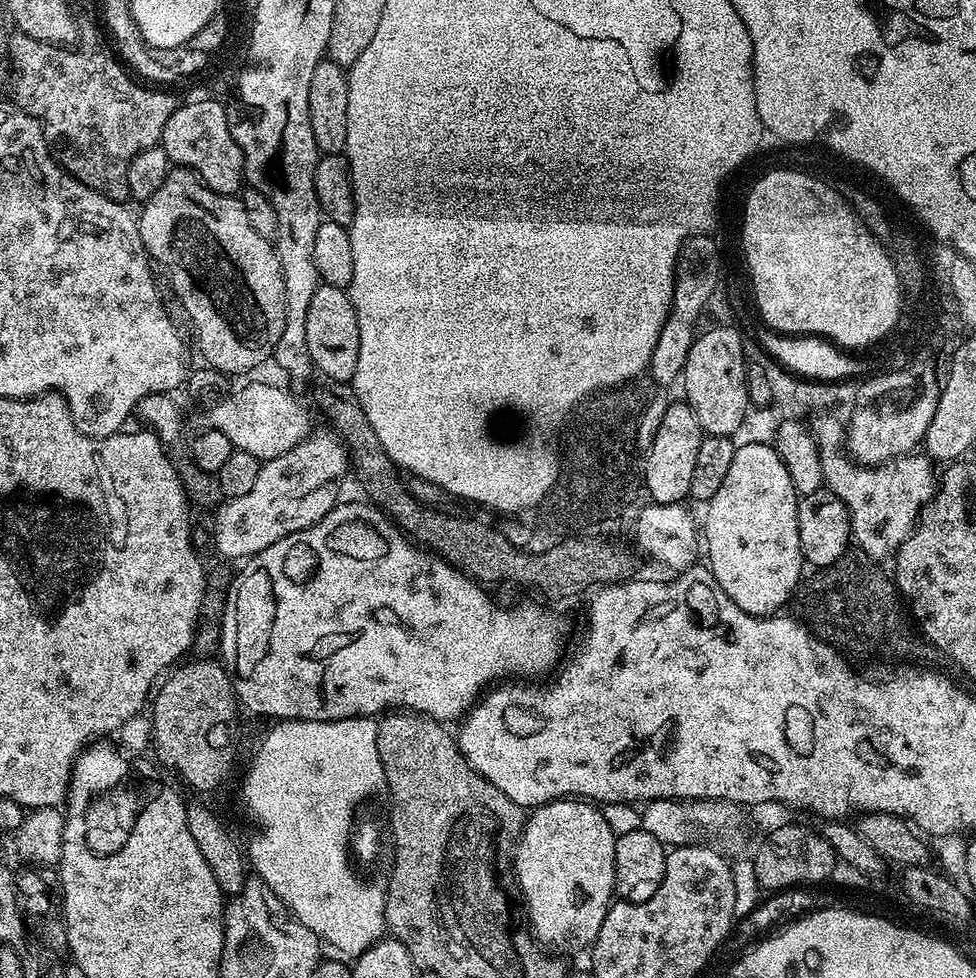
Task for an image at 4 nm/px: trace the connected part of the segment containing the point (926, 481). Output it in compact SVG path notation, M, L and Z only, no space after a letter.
M903 455L881 464L883 472L857 463L850 468L844 468L844 464L836 464L836 468L832 468L832 472L836 472L830 483L836 484L832 492L848 508L848 515L852 517L853 536L860 532L855 543L864 540L859 551L873 561L881 562L887 556L892 558L897 555L900 545L916 530L921 512L934 495L933 461L927 455L916 455Z

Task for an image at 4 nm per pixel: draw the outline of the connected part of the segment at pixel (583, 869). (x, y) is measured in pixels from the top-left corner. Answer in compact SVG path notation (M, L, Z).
M584 798L551 800L548 804L541 804L525 819L524 831L516 841L514 884L518 892L520 888L521 894L524 895L524 904L528 907L527 923L535 939L549 949L587 949L596 939L598 930L614 903L617 833L612 832L607 818L599 810L601 811L595 803Z

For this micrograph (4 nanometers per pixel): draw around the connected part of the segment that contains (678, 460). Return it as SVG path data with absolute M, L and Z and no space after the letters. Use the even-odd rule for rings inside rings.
M686 402L679 403L670 404L652 458L642 466L644 487L653 504L679 504L690 496L690 481L694 479L694 462L698 458L702 429L692 407Z

